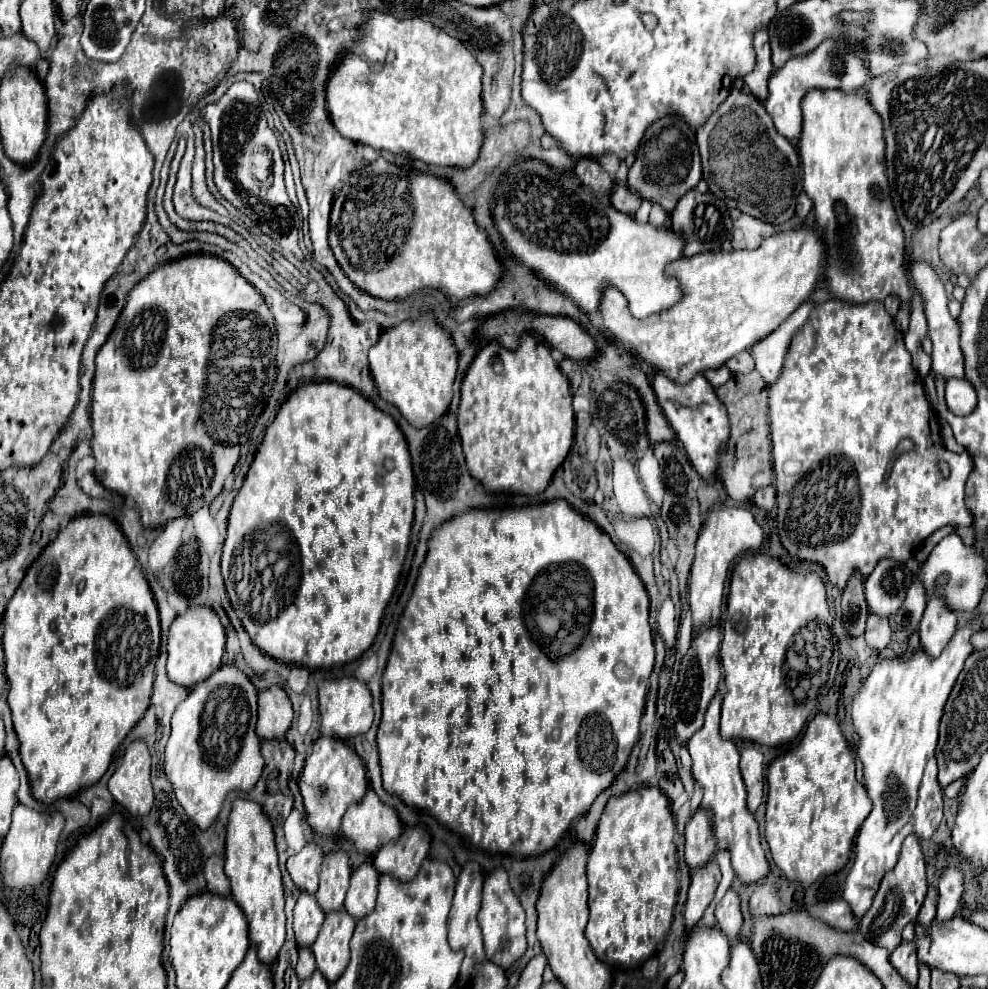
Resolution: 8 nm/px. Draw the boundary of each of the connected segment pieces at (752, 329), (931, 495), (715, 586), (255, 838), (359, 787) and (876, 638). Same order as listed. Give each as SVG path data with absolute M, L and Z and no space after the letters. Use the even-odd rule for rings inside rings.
M786 230L766 238L756 250L734 252L706 252L690 258L680 258L666 266L666 274L674 276L682 286L682 298L670 310L646 318L634 318L628 310L626 298L618 288L606 288L600 302L600 314L606 330L620 342L626 342L642 362L652 364L656 370L668 374L674 382L686 384L700 372L720 368L732 356L752 348L762 338L772 334L800 304L810 300L816 280L824 272L824 244L820 236L810 230Z
M828 300L820 306L816 306L806 324L802 326L802 330L798 330L792 338L792 344L788 348L782 372L778 376L778 380L770 386L770 394L768 394L768 404L770 404L770 432L772 432L772 454L774 454L774 476L776 476L776 492L778 492L778 534L780 534L780 542L782 546L788 550L788 554L792 558L798 560L806 560L810 564L816 564L820 568L824 568L824 572L828 574L828 580L832 582L832 586L836 586L840 592L846 588L846 582L850 580L850 574L858 572L862 578L866 574L870 574L870 570L874 570L874 566L882 560L882 558L898 558L900 562L906 562L908 558L912 558L918 548L922 546L922 542L934 534L936 530L948 526L948 524L958 524L958 526L970 526L972 524L972 516L964 504L964 486L966 480L972 472L972 458L968 454L954 454L948 452L944 448L940 448L940 438L936 438L934 432L934 410L924 394L924 384L918 376L918 372L912 368L912 360L910 354L904 348L904 340L902 340L902 332L896 328L894 318L884 310L882 302L866 302L866 304L848 304L848 302L840 302L840 300ZM900 440L912 440L914 448L908 452L902 452L896 460L894 452L896 446L900 444ZM892 462L892 470L886 476L884 482L884 470L888 470ZM940 462L948 462L950 464L950 476L944 476L940 470Z
M716 506L710 510L706 524L698 536L696 544L696 560L690 570L688 580L688 602L694 620L694 632L702 628L718 626L722 614L722 600L724 600L724 584L728 580L728 570L734 558L748 550L758 550L762 544L762 528L756 524L752 514L744 508L726 508Z
M234 800L228 838L226 838L226 876L232 884L232 898L242 908L248 920L250 942L258 948L258 958L270 966L286 942L286 916L284 916L284 888L278 868L278 852L274 846L274 832L270 820L262 814L260 806L250 800Z
M320 736L314 744L312 754L306 758L298 786L304 798L306 822L310 824L310 828L324 838L334 838L340 834L342 816L348 810L348 806L362 802L368 790L366 766L356 754L356 750L350 748L344 740Z
M870 614L866 622L866 632L864 632L868 646L874 650L884 650L890 644L890 636L892 636L892 630L890 630L888 618L878 618Z

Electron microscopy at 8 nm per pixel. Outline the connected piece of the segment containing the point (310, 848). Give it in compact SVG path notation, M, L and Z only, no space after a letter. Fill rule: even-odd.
M306 844L300 852L288 858L288 872L300 892L314 894L318 890L318 870L322 864L322 850L316 844Z

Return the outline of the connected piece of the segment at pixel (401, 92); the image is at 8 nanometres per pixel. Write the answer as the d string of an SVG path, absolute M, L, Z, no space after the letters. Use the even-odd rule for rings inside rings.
M372 12L370 20L360 28L362 36L356 40L354 50L348 50L348 54L342 58L342 62L334 68L330 80L328 80L328 112L330 118L334 122L334 126L338 128L338 132L344 138L350 138L358 144L368 144L374 150L388 150L392 154L400 154L400 156L410 156L416 160L422 160L426 164L432 166L456 166L456 168L470 168L476 160L478 160L478 152L484 140L484 128L482 128L482 114L484 114L484 106L482 106L482 66L476 62L476 58L472 56L472 52L458 40L448 36L444 30L436 28L432 22L426 22L422 18L408 18L408 20L396 20L392 14L382 14L382 12ZM372 60L380 60L384 66L380 72L372 72L370 70L370 62Z

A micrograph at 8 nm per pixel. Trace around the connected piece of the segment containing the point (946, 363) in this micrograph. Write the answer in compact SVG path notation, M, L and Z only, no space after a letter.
M922 260L914 262L912 268L910 268L910 272L912 272L914 286L918 288L918 292L924 298L924 308L926 308L926 318L928 318L928 336L932 338L932 344L934 344L934 352L932 352L932 374L934 376L940 376L944 380L946 378L964 376L964 354L960 350L960 328L958 328L958 322L950 316L948 298L946 298L946 292L944 292L942 282L934 274L932 266L928 262L922 262Z

